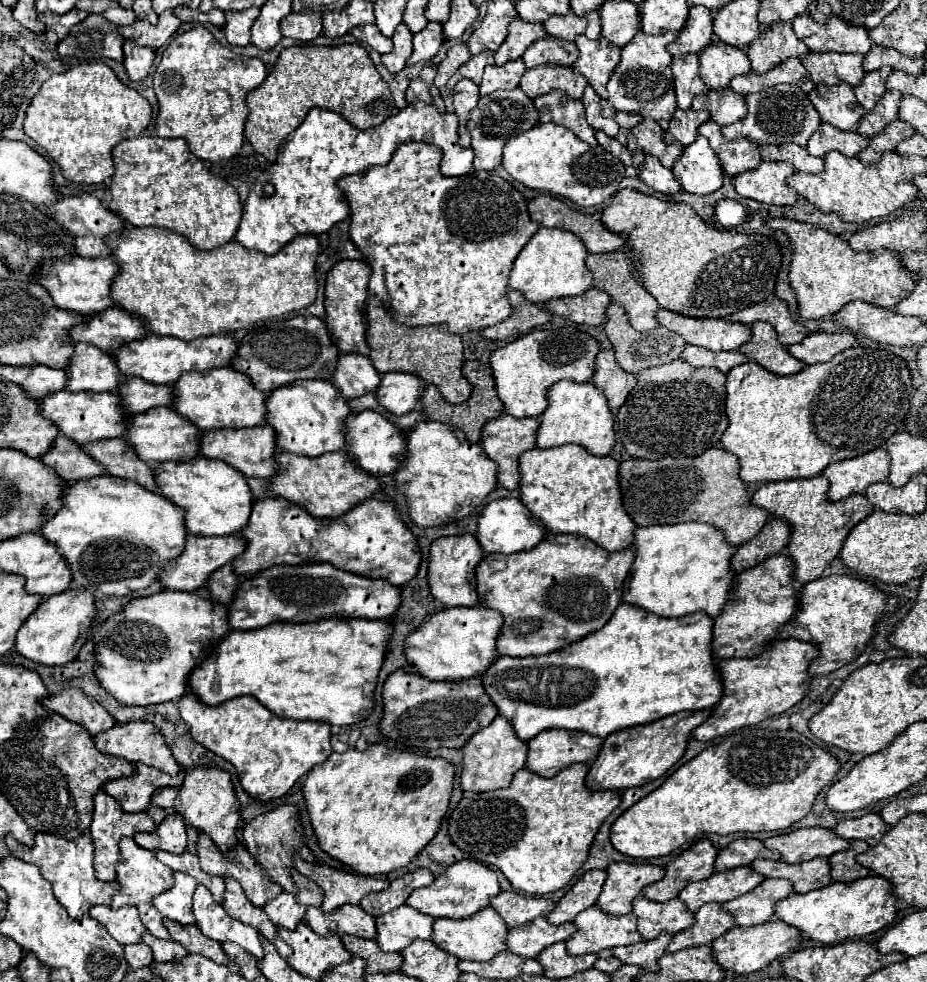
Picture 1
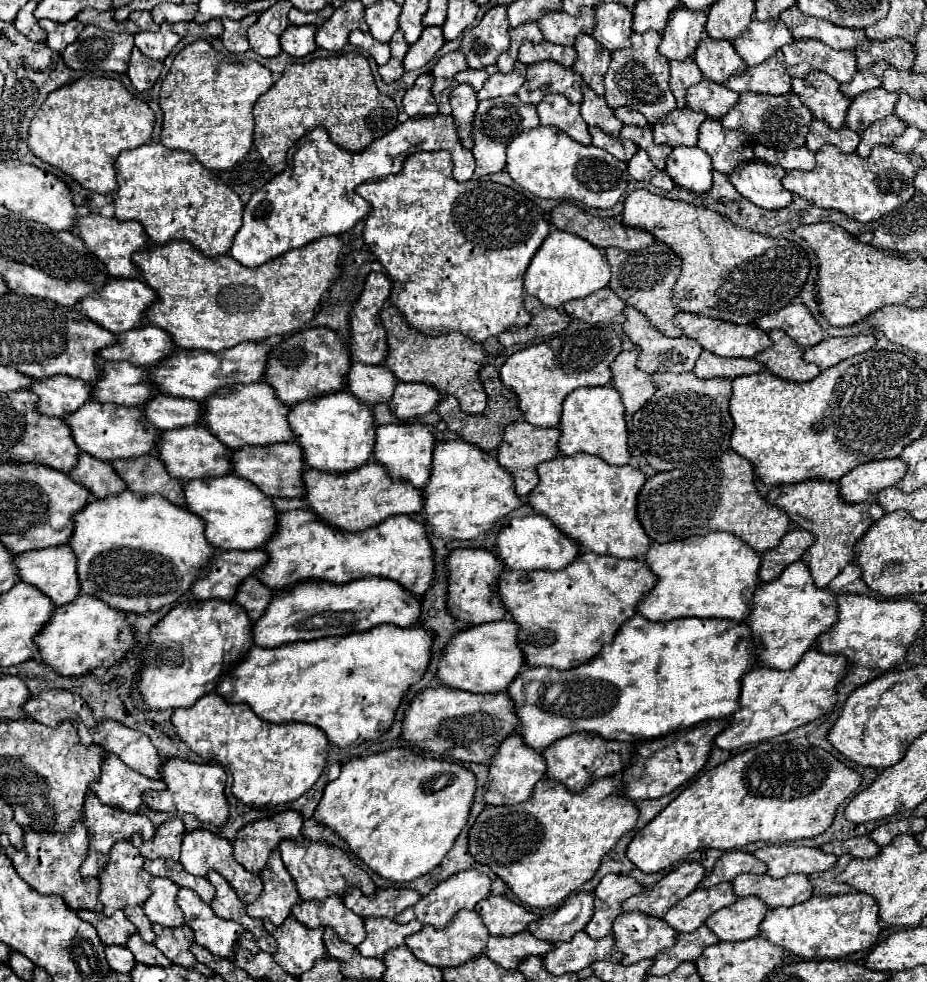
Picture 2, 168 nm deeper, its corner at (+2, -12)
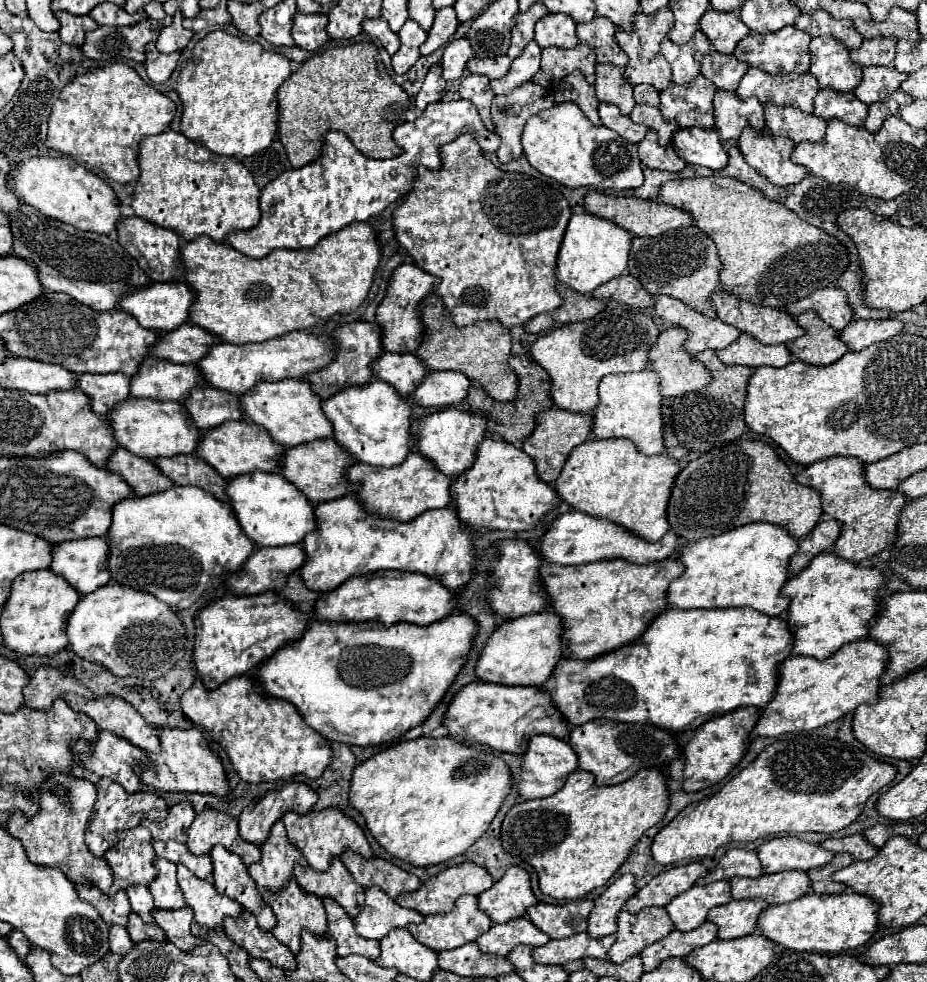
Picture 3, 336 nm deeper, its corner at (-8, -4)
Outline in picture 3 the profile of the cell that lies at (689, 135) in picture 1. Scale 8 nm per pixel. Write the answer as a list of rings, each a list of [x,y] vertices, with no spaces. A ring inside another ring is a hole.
[[[697,76],[689,86],[671,84],[661,94],[661,114],[665,122],[677,122],[679,128],[713,128],[713,96],[715,86],[707,78]]]

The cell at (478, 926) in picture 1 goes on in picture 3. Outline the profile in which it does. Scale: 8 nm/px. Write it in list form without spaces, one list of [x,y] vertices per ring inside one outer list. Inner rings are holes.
[[[463,896],[459,898],[459,902],[455,904],[455,910],[451,914],[431,914],[425,916],[423,922],[411,924],[407,930],[413,934],[413,938],[417,942],[421,942],[423,946],[427,946],[433,952],[441,952],[441,950],[453,950],[459,948],[467,942],[475,942],[481,934],[485,934],[491,928],[491,920],[487,918],[487,914],[483,914],[477,906],[477,898],[475,896]]]

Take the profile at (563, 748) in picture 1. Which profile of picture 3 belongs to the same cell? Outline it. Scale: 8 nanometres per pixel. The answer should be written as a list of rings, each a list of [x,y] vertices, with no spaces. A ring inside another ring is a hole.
[[[597,718],[573,728],[569,734],[569,744],[579,758],[579,770],[595,774],[595,784],[599,786],[625,782],[643,768],[665,768],[673,758],[679,756],[679,748],[671,732],[649,724],[623,724],[607,718]]]

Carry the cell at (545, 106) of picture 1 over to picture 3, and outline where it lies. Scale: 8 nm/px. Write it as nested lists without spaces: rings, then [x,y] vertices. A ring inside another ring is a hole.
[[[579,72],[569,74],[559,84],[559,88],[555,92],[555,104],[563,104],[563,102],[577,104],[593,126],[601,126],[601,120],[599,120],[599,114],[597,114],[599,102],[595,98],[595,88],[585,82],[583,74],[579,74]]]

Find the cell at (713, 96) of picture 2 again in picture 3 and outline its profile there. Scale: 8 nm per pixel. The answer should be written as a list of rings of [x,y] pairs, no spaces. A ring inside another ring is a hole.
[[[711,52],[707,58],[701,58],[701,76],[711,80],[717,90],[735,92],[747,70],[749,66],[737,62],[735,56],[723,58],[721,54]]]

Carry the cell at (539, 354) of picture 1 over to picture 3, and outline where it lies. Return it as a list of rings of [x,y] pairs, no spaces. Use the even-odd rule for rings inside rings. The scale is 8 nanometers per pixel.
[[[609,304],[597,316],[565,324],[531,344],[529,356],[533,362],[549,374],[551,388],[549,396],[559,410],[575,414],[591,414],[599,404],[597,384],[605,374],[625,374],[643,370],[647,366],[647,350],[659,336],[659,330],[651,316],[631,308]]]

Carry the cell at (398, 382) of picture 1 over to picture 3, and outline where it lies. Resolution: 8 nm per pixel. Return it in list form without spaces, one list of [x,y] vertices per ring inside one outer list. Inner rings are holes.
[[[427,372],[423,382],[411,394],[411,400],[423,408],[459,404],[471,382],[461,372]]]

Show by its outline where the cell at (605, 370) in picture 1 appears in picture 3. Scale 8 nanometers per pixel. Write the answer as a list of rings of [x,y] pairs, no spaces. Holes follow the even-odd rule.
[[[671,328],[671,330],[661,332],[659,338],[655,340],[655,344],[649,350],[647,370],[653,370],[659,376],[661,396],[665,396],[665,398],[679,396],[679,394],[685,394],[685,392],[691,392],[691,390],[699,390],[699,388],[703,388],[711,380],[709,372],[699,362],[695,362],[693,356],[689,356],[683,350],[683,340],[685,340],[685,330]]]

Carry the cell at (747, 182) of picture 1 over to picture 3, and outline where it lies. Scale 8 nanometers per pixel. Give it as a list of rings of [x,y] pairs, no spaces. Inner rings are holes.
[[[747,128],[737,144],[745,162],[775,186],[799,184],[807,176],[807,170],[791,162],[795,144],[787,138],[775,138]]]

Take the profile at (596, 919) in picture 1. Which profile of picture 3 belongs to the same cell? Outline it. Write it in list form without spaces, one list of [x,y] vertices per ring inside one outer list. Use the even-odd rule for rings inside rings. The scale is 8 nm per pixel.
[[[587,932],[575,934],[567,940],[551,940],[545,946],[539,946],[533,950],[533,958],[539,964],[565,964],[571,960],[581,960],[587,956],[607,960],[609,958],[609,948],[615,942],[615,934],[603,936],[603,938],[593,938]]]

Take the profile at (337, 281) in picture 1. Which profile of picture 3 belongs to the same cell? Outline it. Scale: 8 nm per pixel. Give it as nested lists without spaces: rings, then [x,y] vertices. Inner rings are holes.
[[[401,264],[395,268],[387,284],[385,298],[381,300],[377,314],[375,314],[375,322],[381,328],[383,352],[415,352],[417,350],[421,336],[423,336],[417,304],[423,296],[427,296],[433,290],[435,282],[437,280],[431,278],[431,274],[425,274],[415,264]]]

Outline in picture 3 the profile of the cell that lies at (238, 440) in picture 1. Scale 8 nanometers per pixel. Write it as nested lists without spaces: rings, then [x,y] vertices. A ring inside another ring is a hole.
[[[321,438],[321,440],[313,440],[307,444],[287,448],[281,460],[281,468],[283,468],[281,474],[291,484],[295,484],[309,498],[309,502],[319,504],[319,502],[341,498],[349,494],[351,490],[355,490],[355,486],[351,486],[345,480],[345,470],[349,466],[351,466],[351,458],[347,458],[347,452],[341,450],[333,438],[325,438],[325,440]]]

